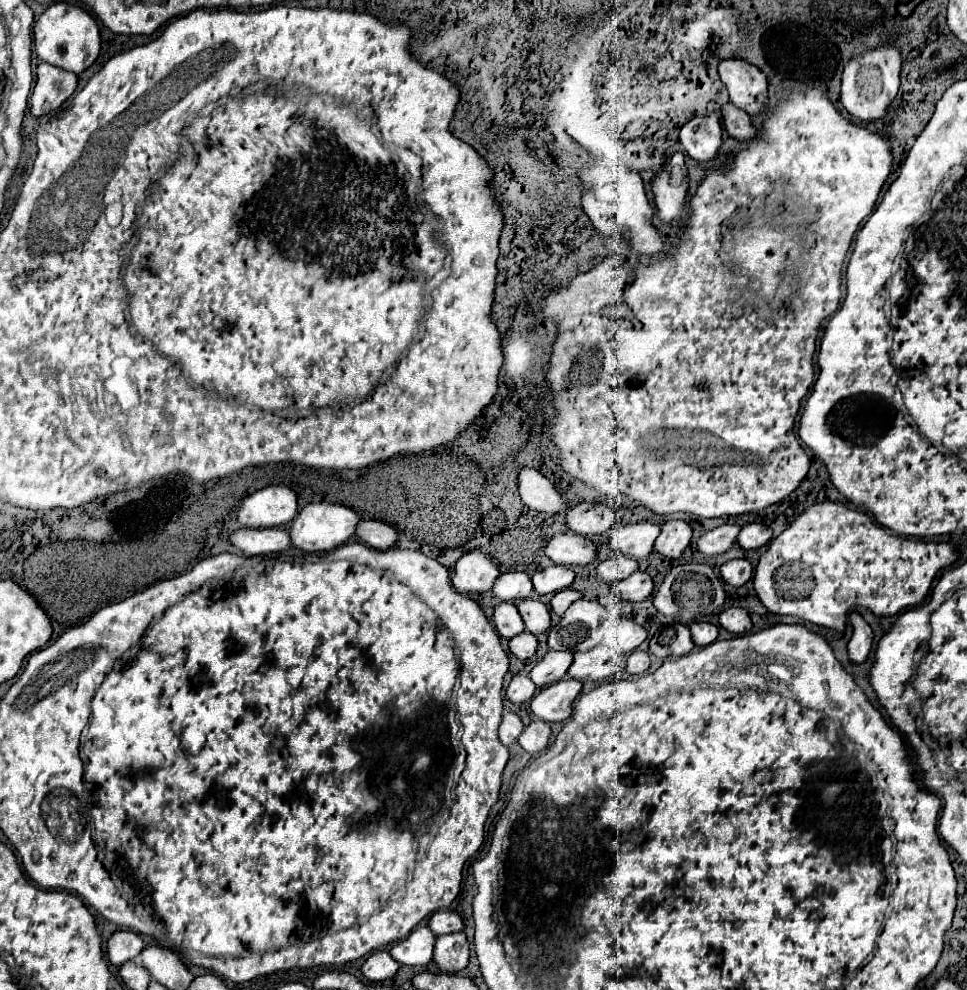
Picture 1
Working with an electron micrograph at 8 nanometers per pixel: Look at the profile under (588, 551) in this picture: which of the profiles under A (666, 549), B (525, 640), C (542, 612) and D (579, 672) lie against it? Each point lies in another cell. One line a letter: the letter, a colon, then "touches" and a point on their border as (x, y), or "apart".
A: apart
B: apart
C: apart
D: apart

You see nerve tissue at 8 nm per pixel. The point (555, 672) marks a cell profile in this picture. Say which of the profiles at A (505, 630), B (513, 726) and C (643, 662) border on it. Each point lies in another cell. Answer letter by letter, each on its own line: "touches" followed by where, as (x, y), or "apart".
A: apart
B: apart
C: apart

